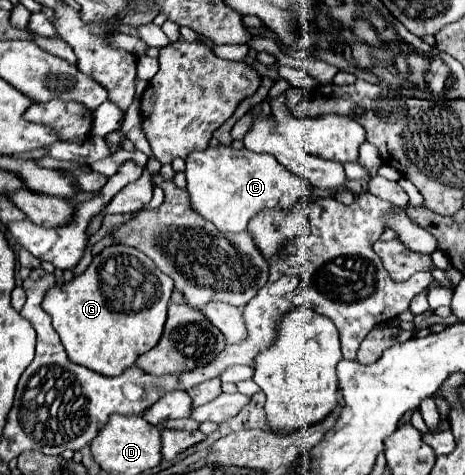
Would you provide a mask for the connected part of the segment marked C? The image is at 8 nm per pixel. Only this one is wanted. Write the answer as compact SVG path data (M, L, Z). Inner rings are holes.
M231 145L207 147L185 159L185 177L191 209L211 221L221 233L241 233L247 223L261 211L291 211L309 193L309 183L289 173L273 155L259 155L249 149L233 149Z

